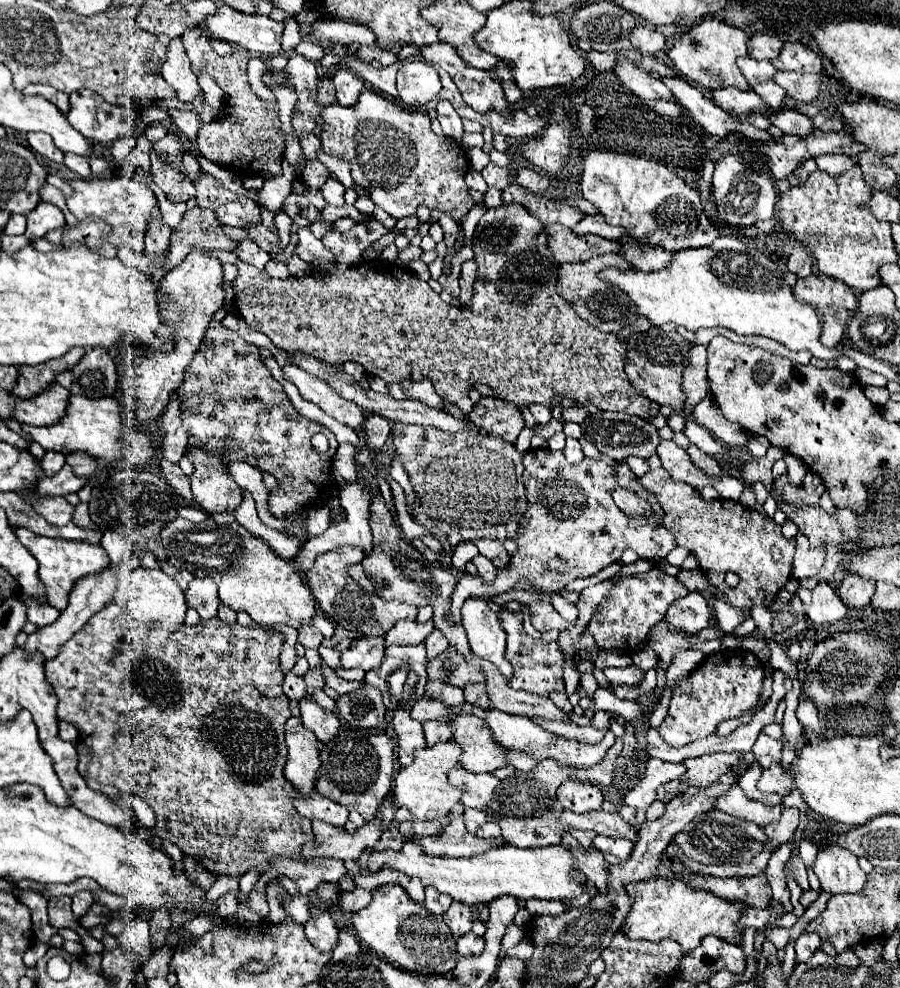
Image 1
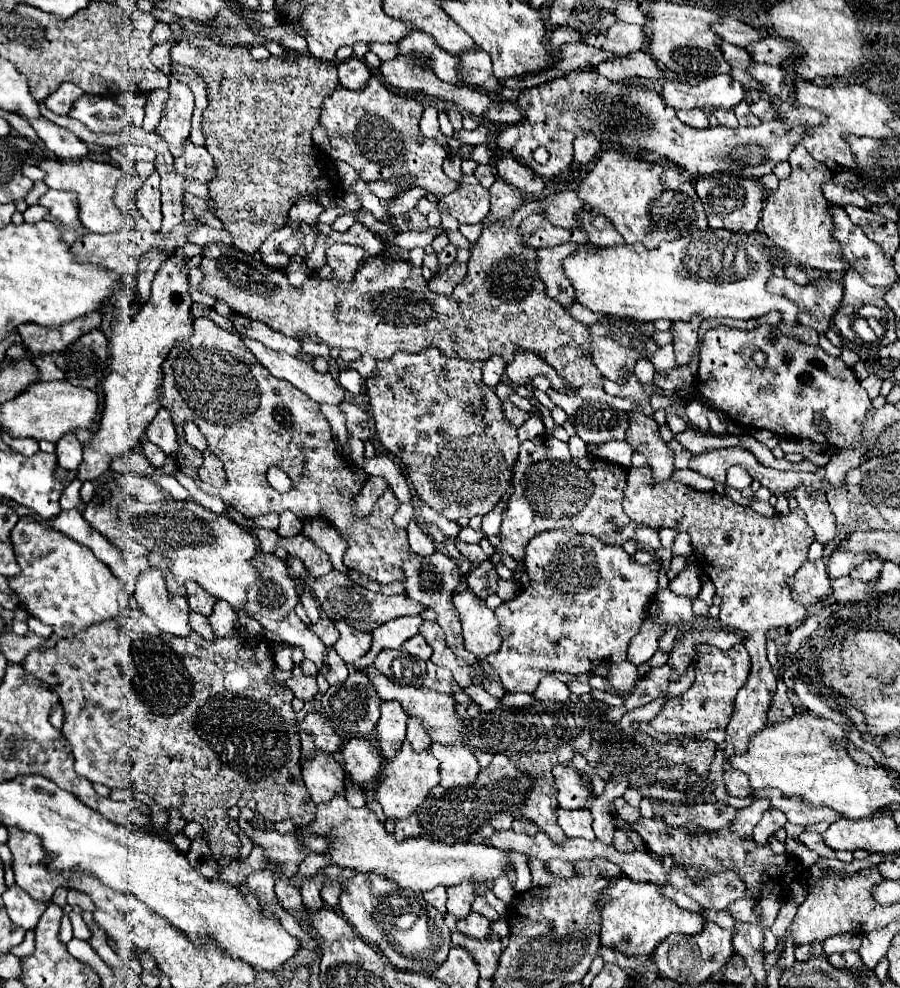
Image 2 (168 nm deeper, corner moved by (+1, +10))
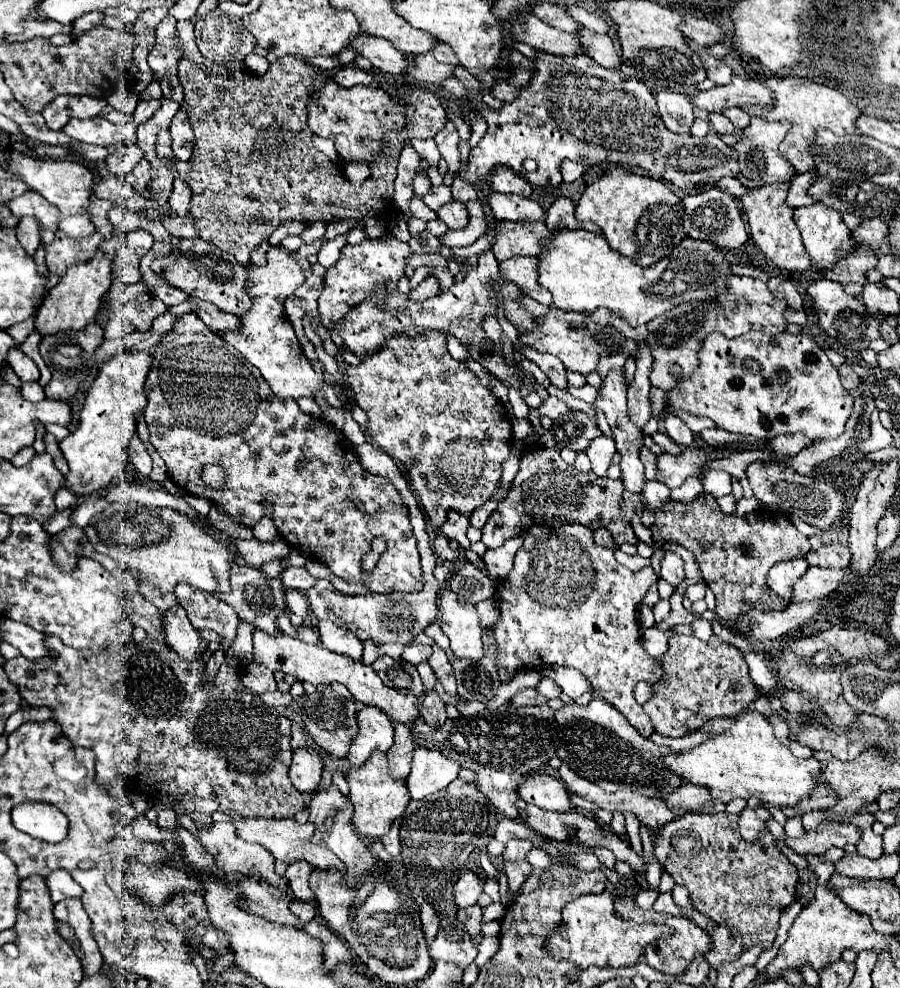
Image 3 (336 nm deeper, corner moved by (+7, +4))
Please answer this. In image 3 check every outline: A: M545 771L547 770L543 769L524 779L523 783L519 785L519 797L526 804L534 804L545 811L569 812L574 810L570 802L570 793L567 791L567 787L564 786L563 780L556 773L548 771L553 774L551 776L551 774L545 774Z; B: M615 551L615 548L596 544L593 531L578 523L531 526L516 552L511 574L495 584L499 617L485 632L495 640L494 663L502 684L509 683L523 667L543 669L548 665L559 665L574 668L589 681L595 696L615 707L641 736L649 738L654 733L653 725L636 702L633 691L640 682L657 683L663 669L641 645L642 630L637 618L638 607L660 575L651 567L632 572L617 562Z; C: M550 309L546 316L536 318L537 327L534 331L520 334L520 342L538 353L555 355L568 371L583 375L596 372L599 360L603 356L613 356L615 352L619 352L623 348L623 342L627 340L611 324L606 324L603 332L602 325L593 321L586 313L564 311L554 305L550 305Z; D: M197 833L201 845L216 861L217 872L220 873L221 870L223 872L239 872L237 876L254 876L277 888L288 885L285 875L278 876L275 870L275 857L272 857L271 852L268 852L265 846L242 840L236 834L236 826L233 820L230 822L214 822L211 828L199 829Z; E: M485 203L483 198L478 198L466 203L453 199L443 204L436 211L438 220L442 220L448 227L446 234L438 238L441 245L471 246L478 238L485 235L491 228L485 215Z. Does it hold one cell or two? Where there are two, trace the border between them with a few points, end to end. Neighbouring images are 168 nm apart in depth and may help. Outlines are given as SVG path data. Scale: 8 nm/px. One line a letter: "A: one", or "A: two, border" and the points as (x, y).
A: one
B: one
C: one
D: one
E: two, border (466, 203), (468, 221), (457, 229), (448, 229)

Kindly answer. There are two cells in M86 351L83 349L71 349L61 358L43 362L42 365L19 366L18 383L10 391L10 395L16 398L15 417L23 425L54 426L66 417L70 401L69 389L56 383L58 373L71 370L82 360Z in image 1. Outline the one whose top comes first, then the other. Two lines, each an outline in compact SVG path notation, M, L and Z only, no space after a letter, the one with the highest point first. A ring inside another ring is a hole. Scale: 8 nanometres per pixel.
M71 349L61 358L43 362L42 365L19 366L18 383L9 394L21 400L35 398L56 383L58 373L66 372L78 365L85 354L86 351L83 349Z
M54 383L30 400L16 399L15 417L23 425L54 426L66 417L69 389Z

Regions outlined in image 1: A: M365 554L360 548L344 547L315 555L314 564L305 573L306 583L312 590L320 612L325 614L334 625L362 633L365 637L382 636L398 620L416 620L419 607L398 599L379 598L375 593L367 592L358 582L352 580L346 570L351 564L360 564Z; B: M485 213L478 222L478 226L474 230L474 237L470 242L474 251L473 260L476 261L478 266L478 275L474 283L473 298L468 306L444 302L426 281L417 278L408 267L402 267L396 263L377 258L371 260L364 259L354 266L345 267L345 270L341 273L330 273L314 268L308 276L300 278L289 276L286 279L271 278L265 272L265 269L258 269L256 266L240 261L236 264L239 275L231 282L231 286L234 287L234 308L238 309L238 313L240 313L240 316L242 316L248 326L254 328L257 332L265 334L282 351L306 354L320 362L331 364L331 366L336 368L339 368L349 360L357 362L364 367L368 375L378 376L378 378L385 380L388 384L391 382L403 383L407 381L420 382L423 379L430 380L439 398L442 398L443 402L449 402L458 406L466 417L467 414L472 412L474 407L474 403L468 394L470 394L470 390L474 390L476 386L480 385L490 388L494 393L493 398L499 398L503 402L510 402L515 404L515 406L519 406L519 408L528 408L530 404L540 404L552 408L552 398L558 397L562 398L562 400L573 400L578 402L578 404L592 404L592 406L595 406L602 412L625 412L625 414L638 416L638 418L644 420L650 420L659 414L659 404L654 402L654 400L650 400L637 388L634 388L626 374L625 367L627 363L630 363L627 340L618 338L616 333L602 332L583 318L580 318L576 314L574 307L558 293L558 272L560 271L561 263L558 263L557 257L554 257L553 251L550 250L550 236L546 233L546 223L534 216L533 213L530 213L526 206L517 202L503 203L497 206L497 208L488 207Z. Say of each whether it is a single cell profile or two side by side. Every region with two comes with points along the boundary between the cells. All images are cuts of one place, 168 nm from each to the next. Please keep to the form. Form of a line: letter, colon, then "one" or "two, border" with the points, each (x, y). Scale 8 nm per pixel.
A: one
B: one

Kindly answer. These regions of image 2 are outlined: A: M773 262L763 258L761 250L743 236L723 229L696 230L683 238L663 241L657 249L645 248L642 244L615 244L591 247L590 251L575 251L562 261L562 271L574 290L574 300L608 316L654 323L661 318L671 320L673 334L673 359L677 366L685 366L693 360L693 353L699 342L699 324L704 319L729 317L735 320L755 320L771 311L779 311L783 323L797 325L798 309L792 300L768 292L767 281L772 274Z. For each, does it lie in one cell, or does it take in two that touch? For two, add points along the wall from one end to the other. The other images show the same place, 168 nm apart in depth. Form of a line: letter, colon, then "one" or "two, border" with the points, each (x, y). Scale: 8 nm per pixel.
A: two, border (704, 318), (693, 315), (687, 320), (678, 319), (673, 322)

